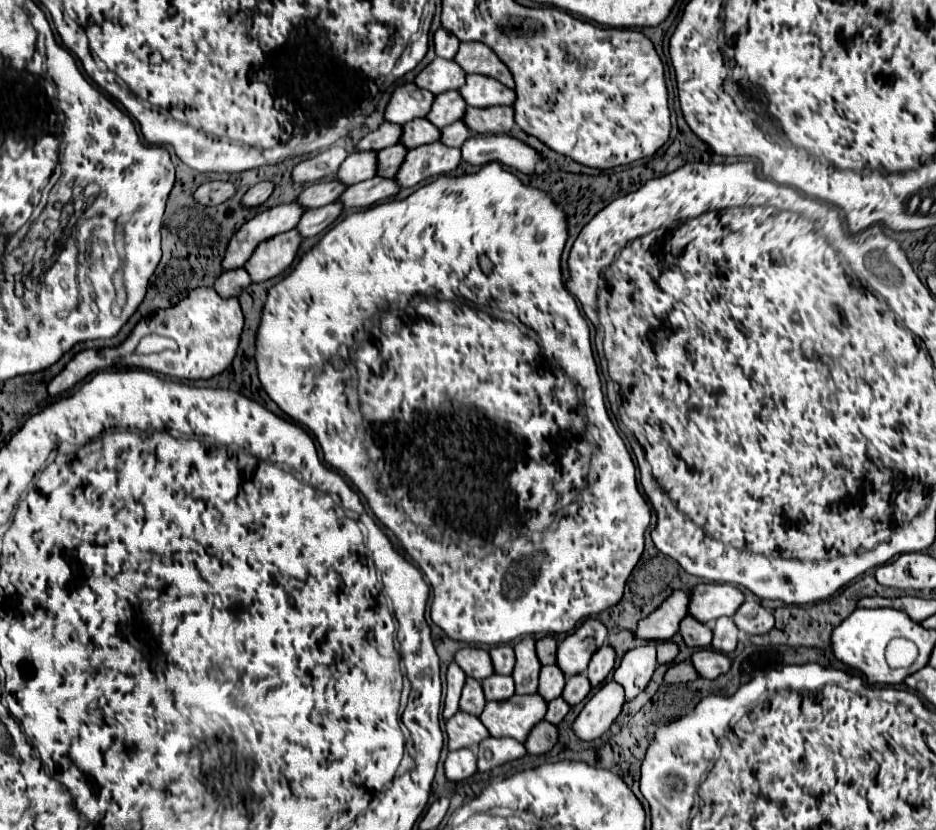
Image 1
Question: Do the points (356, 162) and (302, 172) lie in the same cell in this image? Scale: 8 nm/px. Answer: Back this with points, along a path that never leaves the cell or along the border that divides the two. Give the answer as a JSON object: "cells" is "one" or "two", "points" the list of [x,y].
{"cells":"two","points":[[335,177],[337,171],[339,170],[339,167],[341,166],[341,163],[343,163],[343,161],[345,161],[345,159],[350,155]]}

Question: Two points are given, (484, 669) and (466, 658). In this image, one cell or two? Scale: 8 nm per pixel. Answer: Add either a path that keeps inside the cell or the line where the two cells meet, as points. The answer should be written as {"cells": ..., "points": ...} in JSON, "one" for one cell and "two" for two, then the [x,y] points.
{"cells":"one","points":[[475,664]]}

